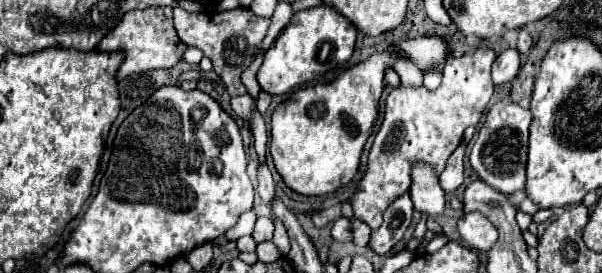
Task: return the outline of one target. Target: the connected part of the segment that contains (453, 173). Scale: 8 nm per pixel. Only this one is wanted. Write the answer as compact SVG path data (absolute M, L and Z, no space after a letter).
M460 143L458 149L450 155L444 173L440 173L440 183L446 189L446 193L452 193L464 181L464 163L462 163L464 151L466 151L466 143Z

